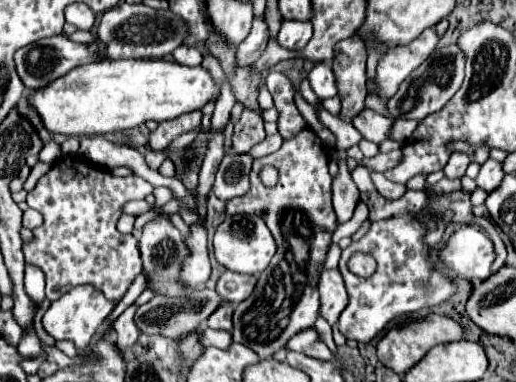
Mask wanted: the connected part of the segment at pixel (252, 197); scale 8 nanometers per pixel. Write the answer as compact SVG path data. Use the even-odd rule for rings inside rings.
M304 126L298 136L284 140L282 148L274 154L254 160L250 192L226 202L226 216L238 212L262 216L278 244L278 252L260 274L254 292L236 306L232 340L252 348L260 358L272 358L296 332L314 326L320 314L318 278L332 234L338 228L332 208L332 176L328 174L326 146L310 126ZM262 166L278 168L280 180L274 188L266 188L260 182L258 172Z

